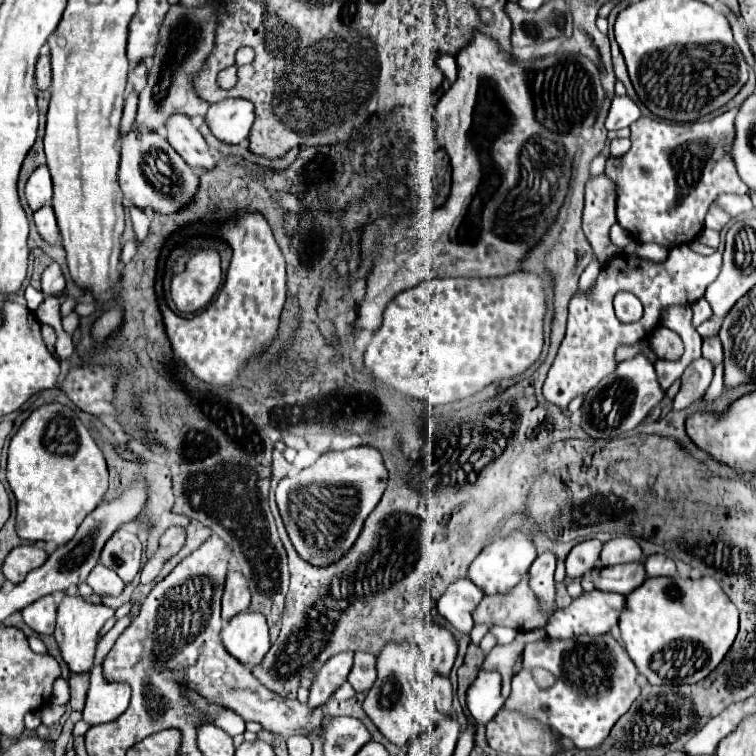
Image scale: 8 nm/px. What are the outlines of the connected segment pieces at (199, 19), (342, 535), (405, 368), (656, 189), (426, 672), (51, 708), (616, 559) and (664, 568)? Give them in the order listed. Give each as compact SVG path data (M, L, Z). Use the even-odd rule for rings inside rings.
M207 2L203 6L183 6L171 4L169 12L163 18L159 30L159 42L153 56L153 66L147 74L147 86L139 94L139 110L137 110L137 128L159 130L165 126L167 118L175 112L187 116L205 116L209 102L197 98L193 90L193 76L201 72L211 50L215 50L215 32L219 26L219 10L215 4Z
M373 446L329 450L297 476L285 476L277 486L277 506L299 556L317 566L341 558L357 540L363 520L381 500L385 482L383 456Z
M533 272L505 278L431 278L397 294L383 312L383 324L365 352L365 368L383 386L429 404L471 398L497 380L517 378L535 364L543 350L547 296L543 278Z
M737 108L707 122L665 122L639 118L631 126L631 150L623 158L609 158L605 174L617 184L617 222L639 242L657 242L667 248L689 244L703 230L705 214L717 194L747 194L731 158Z
M389 644L377 658L377 674L377 682L369 690L363 710L389 742L407 748L409 740L427 734L437 724L439 712L431 690L433 670L423 664L417 648L409 644Z
M47 704L47 706L43 706L43 708L41 708L41 722L43 722L45 726L51 726L51 724L55 724L55 722L63 716L63 712L65 712L65 708L63 708L63 706Z
M619 536L619 538L609 540L603 546L603 552L601 552L603 566L641 562L641 560L643 560L643 552L641 552L639 544L631 536Z
M653 554L645 560L645 570L647 576L675 576L675 562L667 558L665 554Z

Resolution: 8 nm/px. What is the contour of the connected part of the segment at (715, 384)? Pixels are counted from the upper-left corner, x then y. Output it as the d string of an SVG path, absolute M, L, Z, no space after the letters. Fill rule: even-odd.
M720 363L714 368L714 376L712 382L705 393L704 400L706 402L716 400L721 395L723 391L723 381L724 365L723 363Z

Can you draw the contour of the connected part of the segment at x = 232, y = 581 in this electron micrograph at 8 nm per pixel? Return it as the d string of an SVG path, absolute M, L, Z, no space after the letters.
M229 570L223 590L223 620L229 620L235 614L247 610L249 600L251 600L249 582L245 582L245 576L241 572Z

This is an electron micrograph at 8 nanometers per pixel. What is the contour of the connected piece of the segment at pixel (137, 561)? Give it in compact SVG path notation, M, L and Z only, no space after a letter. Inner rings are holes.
M121 528L109 542L105 542L105 548L101 550L101 564L115 570L125 584L129 584L141 570L141 554L143 546L135 532Z

